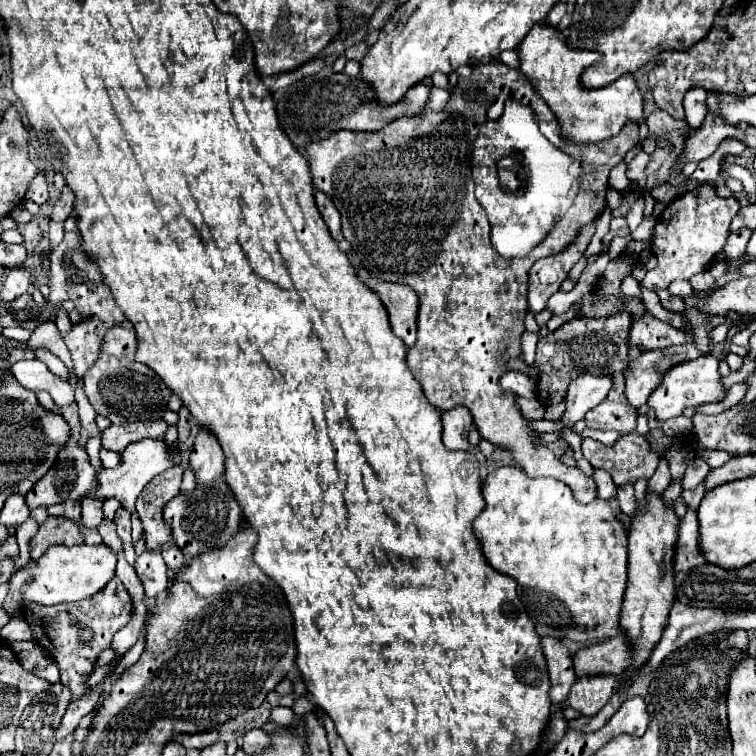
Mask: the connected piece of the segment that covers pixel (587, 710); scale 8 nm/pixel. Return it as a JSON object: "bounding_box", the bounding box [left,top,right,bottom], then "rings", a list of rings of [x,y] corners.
{"bounding_box":[568,675,616,715],"rings":[[[616,675],[578,677],[570,689],[568,705],[582,715],[596,715],[610,701],[616,685]]]}

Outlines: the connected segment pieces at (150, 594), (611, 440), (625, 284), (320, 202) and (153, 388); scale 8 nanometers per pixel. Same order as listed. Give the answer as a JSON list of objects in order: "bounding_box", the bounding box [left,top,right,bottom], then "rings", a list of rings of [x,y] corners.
[{"bounding_box":[134,551,168,605],"rings":[[[146,551],[146,553],[136,557],[134,569],[136,569],[136,573],[144,585],[146,603],[152,605],[156,595],[168,587],[168,567],[158,553]]]},{"bounding_box":[582,428,620,446],"rings":[[[586,428],[582,432],[582,439],[592,438],[609,446],[614,445],[616,441],[619,439],[619,437],[620,437],[620,434],[614,430],[601,431],[601,430],[591,430],[591,429]]]},{"bounding_box":[622,275,642,297],"rings":[[[632,275],[622,281],[622,293],[624,293],[626,297],[642,297],[640,285],[638,285],[638,281],[636,281]]]},{"bounding_box":[316,191,340,241],"rings":[[[316,191],[316,207],[318,207],[322,219],[326,221],[326,227],[330,231],[330,235],[338,241],[340,239],[340,213],[334,207],[332,199],[328,195],[324,195],[322,191]]]},{"bounding_box":[84,327,172,423],"rings":[[[112,327],[106,333],[98,361],[90,367],[88,375],[84,377],[84,391],[90,405],[98,415],[110,419],[110,423],[154,421],[162,419],[164,411],[168,409],[166,405],[172,397],[172,391],[148,365],[138,363],[134,357],[136,357],[134,329]]]}]

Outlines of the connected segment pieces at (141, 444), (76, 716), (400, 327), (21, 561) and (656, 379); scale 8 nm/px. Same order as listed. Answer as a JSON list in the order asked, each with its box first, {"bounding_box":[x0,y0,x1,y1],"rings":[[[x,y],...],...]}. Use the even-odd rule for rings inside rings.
[{"bounding_box":[84,437,182,513],"rings":[[[164,437],[162,439],[140,439],[138,443],[130,443],[130,447],[126,447],[120,453],[120,465],[114,469],[102,467],[100,471],[96,471],[96,489],[88,491],[84,497],[88,499],[118,499],[122,503],[122,507],[126,507],[130,513],[134,511],[134,503],[138,493],[150,483],[150,479],[154,479],[156,475],[160,475],[162,471],[170,469],[172,465],[180,465],[182,455],[180,455],[180,443],[170,445]],[[106,483],[106,485],[104,485]]]},{"bounding_box":[56,683,104,739],"rings":[[[96,683],[96,685],[90,687],[90,695],[86,695],[86,699],[78,699],[78,701],[70,703],[70,707],[66,709],[66,715],[64,715],[64,719],[58,727],[58,733],[56,733],[58,739],[70,735],[78,727],[80,719],[84,715],[88,715],[98,705],[98,699],[100,699],[102,691],[104,691],[104,683]]]},{"bounding_box":[364,277,418,347],"rings":[[[370,277],[364,283],[382,299],[394,335],[398,335],[406,343],[406,347],[412,347],[416,343],[416,315],[418,315],[416,293],[408,285],[386,283],[376,277]]]},{"bounding_box":[14,523,36,571],"rings":[[[24,523],[20,527],[16,527],[16,539],[18,539],[18,545],[20,545],[20,555],[16,559],[16,567],[14,571],[22,569],[28,561],[30,561],[30,539],[36,535],[36,531],[30,531],[28,527],[24,527]]]},{"bounding_box":[626,343,702,407],"rings":[[[682,343],[682,345],[674,345],[674,347],[666,347],[660,351],[644,351],[640,353],[636,359],[632,359],[628,363],[628,371],[626,371],[626,399],[632,407],[642,407],[648,399],[648,395],[660,385],[664,373],[682,361],[688,359],[696,359],[702,353],[696,349],[696,345],[690,343]]]}]

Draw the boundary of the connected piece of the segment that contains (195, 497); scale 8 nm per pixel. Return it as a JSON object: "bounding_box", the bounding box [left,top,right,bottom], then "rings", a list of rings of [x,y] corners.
{"bounding_box":[164,477,242,557],"rings":[[[224,477],[216,479],[208,487],[196,485],[196,489],[190,495],[178,493],[164,507],[166,523],[170,523],[174,543],[182,549],[186,557],[196,557],[196,555],[212,551],[214,547],[222,547],[238,531],[240,513],[242,511],[238,507],[238,501],[234,499],[234,493],[230,491],[230,487],[226,487]]]}

